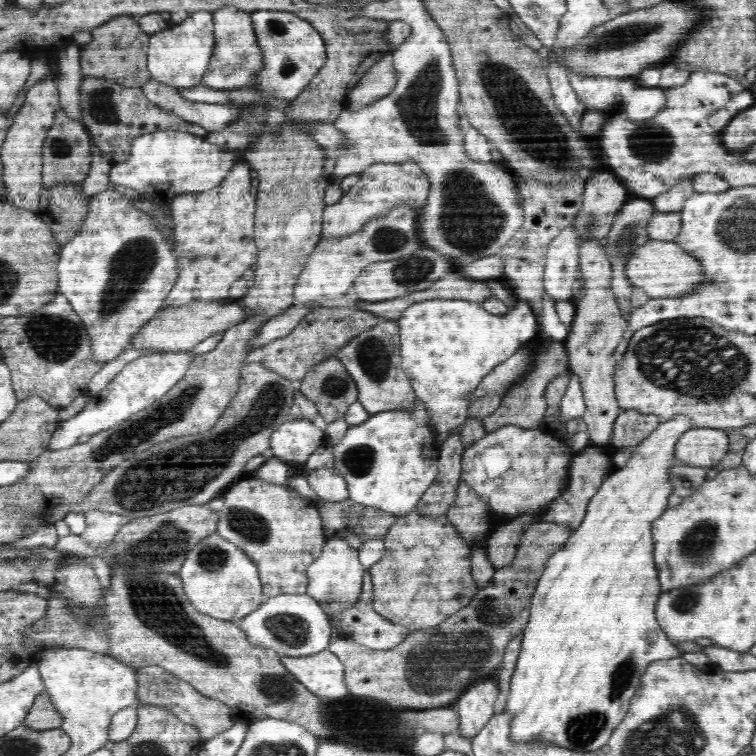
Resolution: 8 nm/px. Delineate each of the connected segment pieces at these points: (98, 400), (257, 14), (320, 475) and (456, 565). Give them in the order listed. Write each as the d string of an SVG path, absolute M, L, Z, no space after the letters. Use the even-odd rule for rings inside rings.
M168 351L165 353L153 353L141 355L135 360L124 365L115 378L89 403L74 416L74 418L64 419L58 430L54 432L50 439L48 450L62 450L74 446L78 442L78 437L83 434L98 434L101 430L108 430L130 416L148 408L162 396L165 396L184 378L189 364L198 354L188 354L184 351Z
M257 10L250 12L258 45L264 64L256 72L252 89L262 95L270 95L292 102L326 64L327 51L322 35L310 22L296 14L279 10Z
M330 466L308 471L306 477L311 489L315 490L322 500L340 502L349 498L345 478Z
M414 510L397 516L395 521L383 539L385 546L383 557L368 570L374 585L374 610L395 625L405 626L410 633L430 629L471 604L479 591L471 573L473 547L464 541L464 537L448 521L447 515L432 519Z

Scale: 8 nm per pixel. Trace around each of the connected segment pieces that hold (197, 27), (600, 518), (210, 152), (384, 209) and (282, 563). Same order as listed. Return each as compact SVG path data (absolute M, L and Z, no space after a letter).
M197 10L190 13L182 22L150 35L147 67L151 78L175 89L198 86L201 84L203 74L208 70L214 50L213 12Z
M681 414L661 422L657 429L650 433L650 436L647 436L633 449L631 458L623 468L615 468L615 470L607 474L602 482L602 486L598 488L598 492L588 503L586 514L583 522L578 526L578 530L568 537L568 540L558 552L550 556L531 598L529 621L523 630L521 653L510 679L509 694L504 710L513 716L510 721L510 737L514 745L540 741L540 743L550 743L550 745L556 745L556 747L562 747L562 749L576 750L582 753L602 753L608 745L614 730L617 730L622 719L626 718L630 701L634 698L634 694L636 694L637 688L640 686L641 676L645 673L647 666L654 661L683 656L683 652L666 636L655 615L655 606L658 597L662 594L662 590L660 582L658 582L658 572L654 568L654 556L652 556L654 542L652 542L652 532L650 530L652 530L654 520L668 508L668 496L673 493L673 481L670 472L678 462L675 458L675 446L682 434L690 430L692 426L694 424L691 420Z
M170 132L142 135L132 141L129 157L113 165L109 179L111 186L134 188L136 192L141 192L143 199L149 199L162 210L178 195L204 192L218 186L234 161L240 158L241 151L224 151L198 135Z
M416 161L379 162L361 172L360 180L335 204L323 210L320 239L335 239L358 232L372 217L385 215L396 205L422 207L430 192L430 181Z
M243 476L224 493L224 505L217 515L219 516L217 533L252 559L257 566L265 596L272 598L279 594L306 593L307 568L320 556L328 539L317 507L311 499L300 496L287 485L275 485Z

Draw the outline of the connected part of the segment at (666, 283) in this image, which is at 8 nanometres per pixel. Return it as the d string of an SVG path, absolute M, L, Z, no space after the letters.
M650 239L640 246L626 262L626 277L634 287L645 290L650 298L673 297L692 294L698 286L706 282L704 270L698 259L687 254L675 241Z

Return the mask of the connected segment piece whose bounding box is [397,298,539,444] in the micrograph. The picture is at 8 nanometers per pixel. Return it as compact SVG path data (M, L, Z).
M436 298L436 300L412 304L402 312L397 322L402 368L412 384L417 400L425 406L435 428L435 439L440 444L449 437L453 428L458 428L466 420L469 408L468 397L478 386L481 386L486 374L490 374L494 366L508 360L524 344L535 339L539 326L533 309L522 299L517 299L516 306L506 315L498 316L484 310L480 302Z

